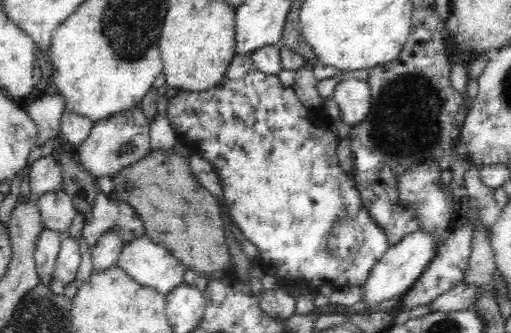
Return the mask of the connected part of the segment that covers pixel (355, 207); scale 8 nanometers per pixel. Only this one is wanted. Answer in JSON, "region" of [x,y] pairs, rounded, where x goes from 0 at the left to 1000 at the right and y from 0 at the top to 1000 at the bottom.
{"region":[[[462,165],[431,252],[395,276],[356,273],[352,267],[350,279],[327,306],[325,354],[333,363],[344,411],[352,405],[356,414],[356,405],[364,405],[364,423],[386,426],[386,462],[411,486],[434,559],[438,607],[452,655],[452,673],[466,679],[474,703],[477,703],[477,715],[489,721],[501,739],[507,763],[503,787],[517,814],[517,826],[538,835],[540,847],[550,838],[556,838],[556,844],[599,847],[611,865],[622,868],[634,856],[646,856],[656,868],[667,868],[675,859],[712,856],[728,799],[751,769],[763,739],[755,706],[746,694],[740,670],[728,661],[720,628],[708,610],[691,520],[669,511],[661,495],[658,447],[663,438],[665,417],[654,396],[648,396],[644,381],[646,351],[640,342],[634,342],[626,327],[599,324],[587,306],[573,261],[556,261],[540,225],[521,225],[517,216],[501,210],[491,165]]]}

